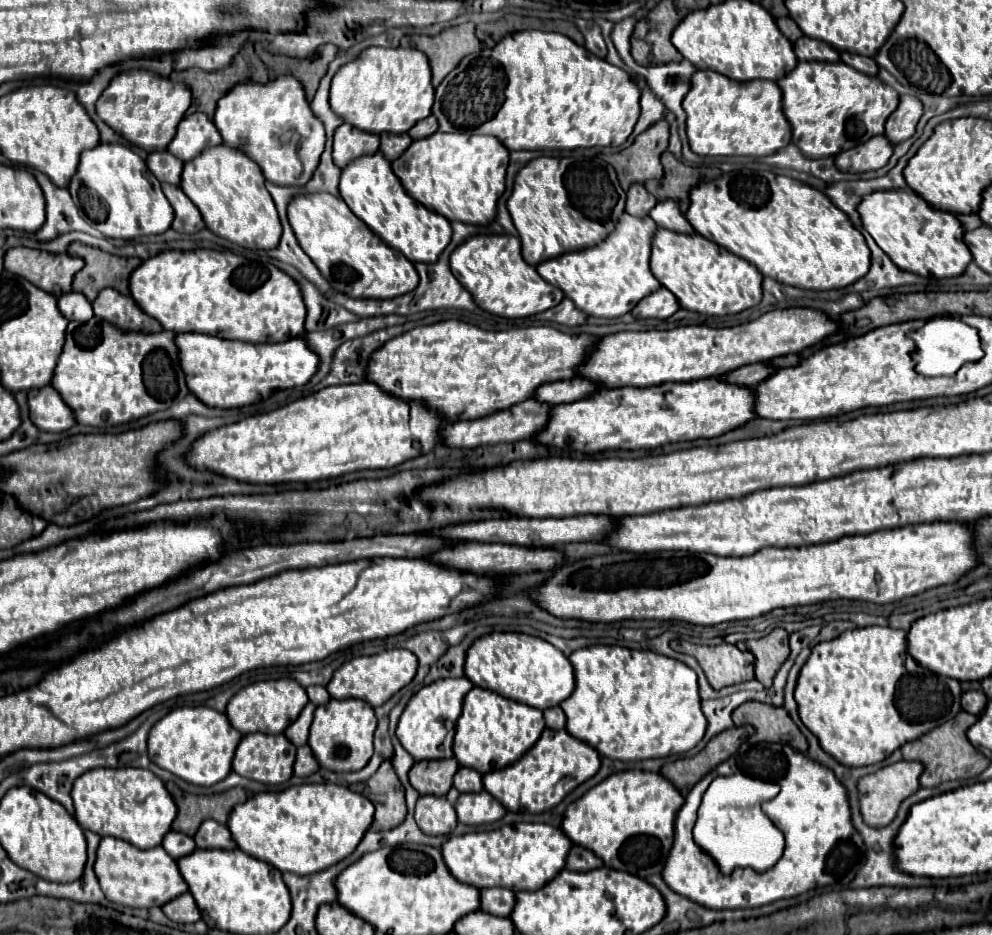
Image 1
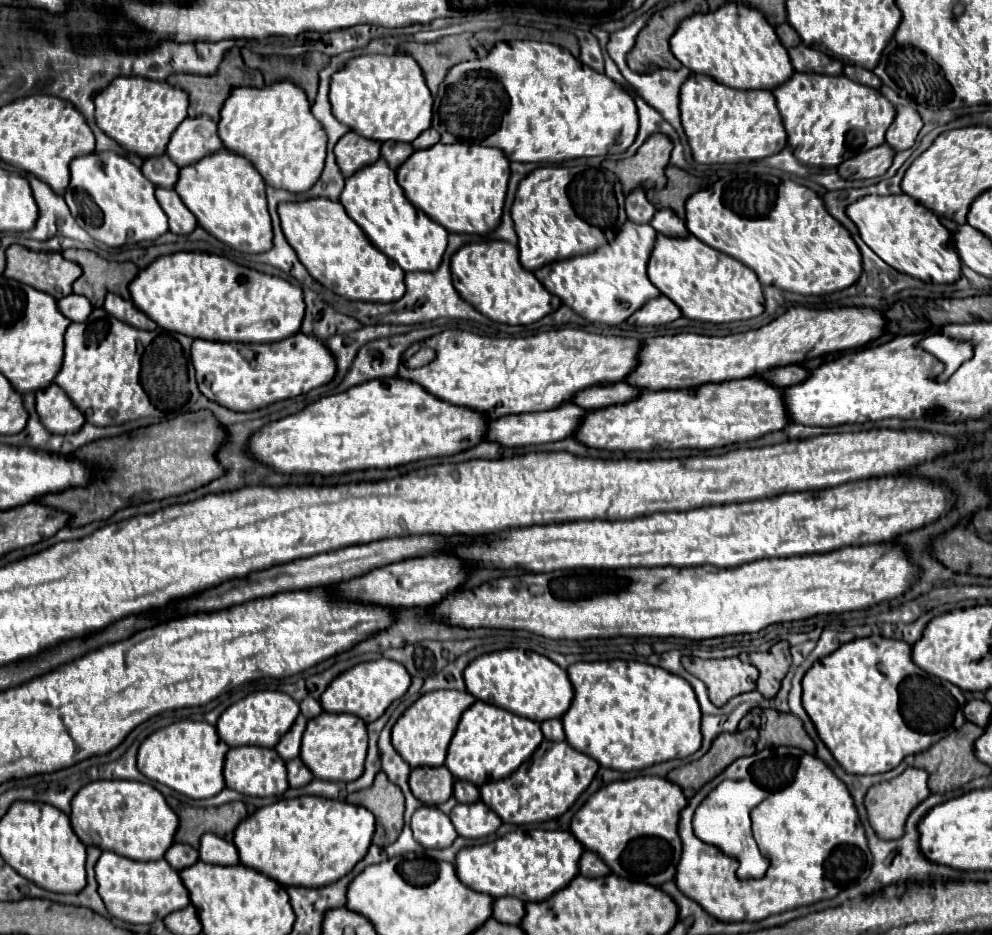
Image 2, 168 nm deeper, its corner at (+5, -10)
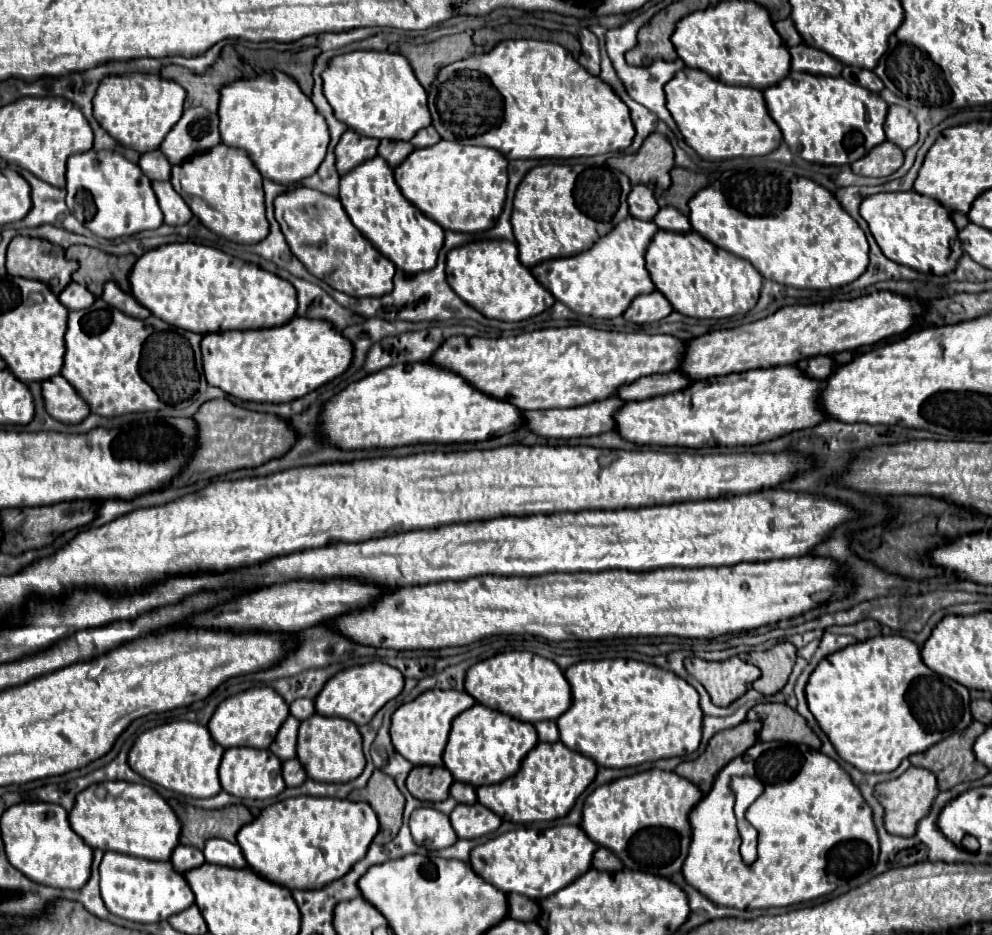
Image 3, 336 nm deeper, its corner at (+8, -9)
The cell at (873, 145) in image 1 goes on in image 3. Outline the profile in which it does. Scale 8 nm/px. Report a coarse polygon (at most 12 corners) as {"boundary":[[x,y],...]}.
{"boundary":[[884,141],[852,163],[864,177],[888,177],[904,163],[904,151]]}

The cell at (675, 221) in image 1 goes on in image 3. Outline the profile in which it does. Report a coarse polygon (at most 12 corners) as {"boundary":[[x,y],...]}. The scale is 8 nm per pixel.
{"boundary":[[662,207],[654,223],[660,229],[686,233],[688,217],[676,207]]}

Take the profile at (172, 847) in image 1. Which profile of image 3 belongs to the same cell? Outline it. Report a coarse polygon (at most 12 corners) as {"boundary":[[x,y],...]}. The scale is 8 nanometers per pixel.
{"boundary":[[178,845],[170,863],[186,873],[206,859],[200,849]]}

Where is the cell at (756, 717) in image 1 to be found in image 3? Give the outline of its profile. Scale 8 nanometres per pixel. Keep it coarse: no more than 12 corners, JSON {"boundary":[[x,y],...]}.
{"boundary":[[786,703],[756,707],[762,741],[806,743],[820,739]]}

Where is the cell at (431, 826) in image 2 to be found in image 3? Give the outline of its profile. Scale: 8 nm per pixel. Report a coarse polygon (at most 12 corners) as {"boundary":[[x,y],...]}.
{"boundary":[[434,807],[410,815],[416,845],[444,849],[458,841],[450,819]]}

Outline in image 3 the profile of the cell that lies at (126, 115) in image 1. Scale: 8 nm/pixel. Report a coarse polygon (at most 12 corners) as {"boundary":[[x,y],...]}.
{"boundary":[[110,75],[94,117],[120,145],[158,149],[186,91],[160,75]]}

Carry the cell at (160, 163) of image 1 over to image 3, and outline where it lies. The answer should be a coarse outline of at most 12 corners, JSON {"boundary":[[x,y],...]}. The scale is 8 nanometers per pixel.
{"boundary":[[158,149],[142,153],[138,165],[150,181],[168,181],[170,163]]}

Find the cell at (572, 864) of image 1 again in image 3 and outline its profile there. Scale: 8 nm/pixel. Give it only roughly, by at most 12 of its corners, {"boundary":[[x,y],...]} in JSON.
{"boundary":[[600,847],[594,855],[592,867],[620,871],[622,861]]}

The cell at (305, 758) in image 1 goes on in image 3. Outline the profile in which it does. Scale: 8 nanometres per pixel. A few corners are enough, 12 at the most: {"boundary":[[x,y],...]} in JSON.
{"boundary":[[298,759],[282,763],[286,787],[298,787],[308,779]]}

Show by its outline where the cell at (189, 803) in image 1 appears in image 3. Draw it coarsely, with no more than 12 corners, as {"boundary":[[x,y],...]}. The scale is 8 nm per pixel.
{"boundary":[[172,803],[180,843],[204,849],[212,837],[236,843],[252,821],[244,805],[206,811]]}

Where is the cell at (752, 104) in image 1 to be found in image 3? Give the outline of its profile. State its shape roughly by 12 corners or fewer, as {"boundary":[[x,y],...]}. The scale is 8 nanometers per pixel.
{"boundary":[[684,67],[664,85],[704,161],[782,141],[760,89]]}

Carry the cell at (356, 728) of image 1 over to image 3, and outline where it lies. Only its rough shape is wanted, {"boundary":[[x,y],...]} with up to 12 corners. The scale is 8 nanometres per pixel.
{"boundary":[[312,715],[298,729],[310,779],[348,783],[364,771],[358,727]]}

